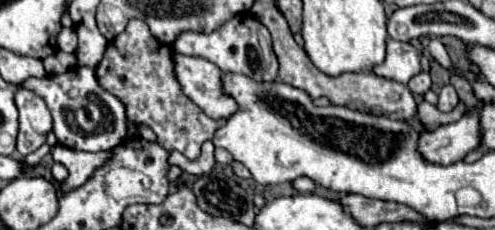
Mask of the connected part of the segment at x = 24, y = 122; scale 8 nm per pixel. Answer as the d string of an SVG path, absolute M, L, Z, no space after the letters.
M24 87L16 93L16 107L20 113L16 151L28 155L46 143L46 135L52 131L52 115L48 113L44 99Z

